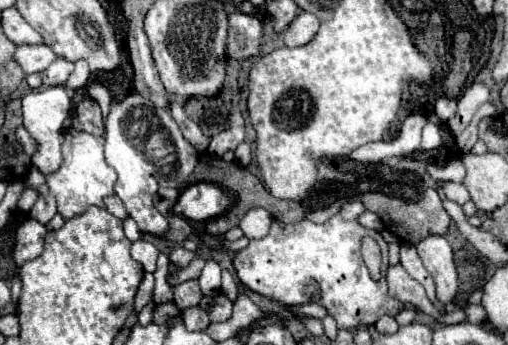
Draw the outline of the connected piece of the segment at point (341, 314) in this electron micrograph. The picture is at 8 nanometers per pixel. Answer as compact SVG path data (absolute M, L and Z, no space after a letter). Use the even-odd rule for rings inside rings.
M354 201L354 203L344 203L342 209L324 223L302 219L298 223L284 225L282 221L274 221L266 237L250 239L248 247L234 255L234 267L236 267L236 275L240 283L252 289L254 293L276 299L278 303L284 303L284 305L304 305L312 301L320 303L328 309L328 315L332 315L338 321L338 329L368 327L368 325L374 325L382 315L396 317L404 309L404 305L388 295L388 287L384 279L386 269L388 269L388 245L378 231L366 229L358 223L358 217L364 211L366 207L360 201ZM364 237L372 237L380 245L380 251L382 251L382 279L378 283L370 279L366 263L362 261L362 255L360 255L360 245Z

